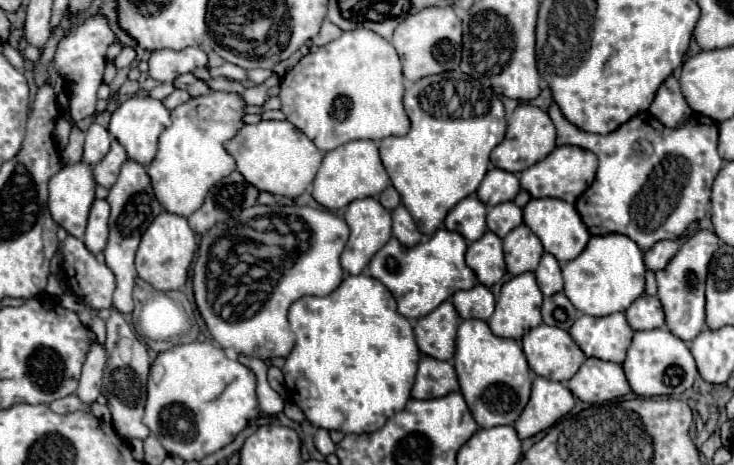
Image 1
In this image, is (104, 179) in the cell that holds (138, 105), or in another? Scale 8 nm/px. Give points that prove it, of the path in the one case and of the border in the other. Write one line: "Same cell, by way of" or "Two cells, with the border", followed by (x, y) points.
Two cells, with the border (113, 138), (117, 139), (125, 147), (128, 157)

